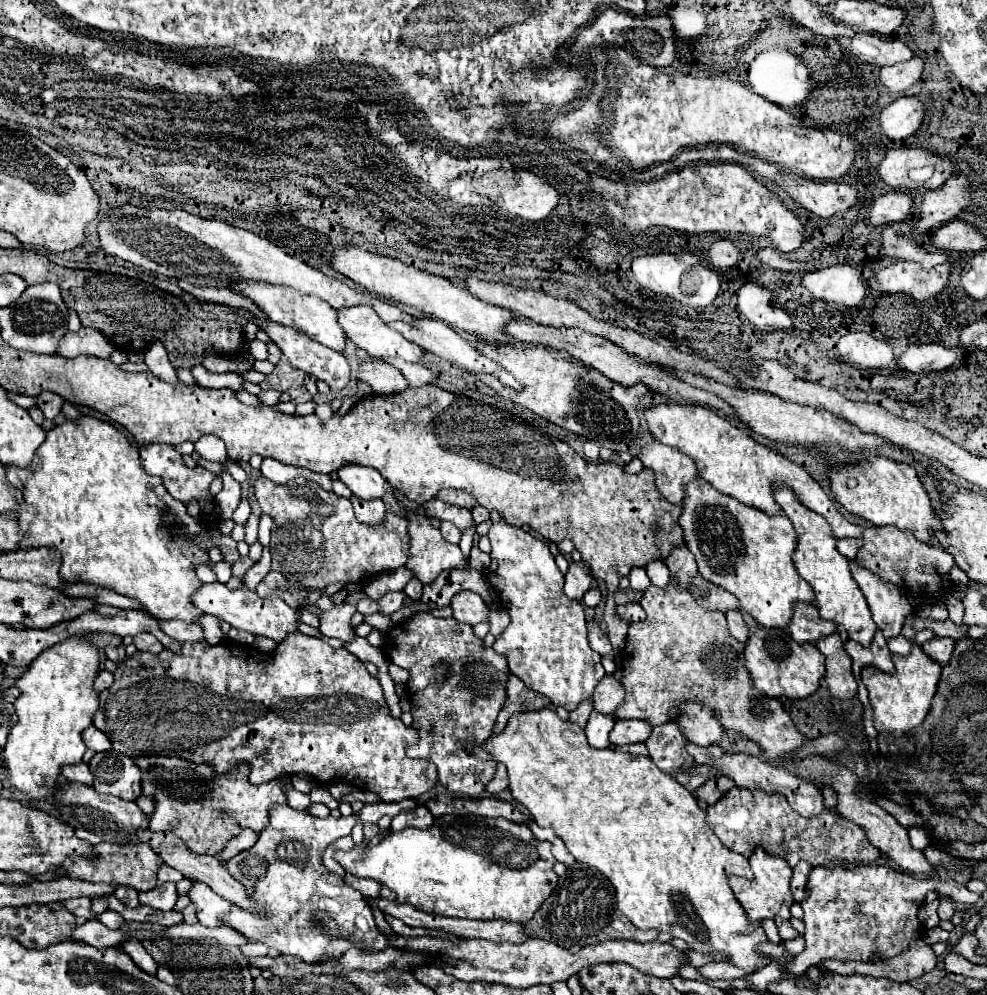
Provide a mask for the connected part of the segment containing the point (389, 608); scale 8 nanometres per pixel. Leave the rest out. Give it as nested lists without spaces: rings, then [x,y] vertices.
[[[391,592],[391,594],[385,594],[381,600],[379,600],[379,606],[381,606],[381,612],[391,616],[395,610],[399,610],[403,606],[403,600],[405,600],[405,594],[403,592]]]

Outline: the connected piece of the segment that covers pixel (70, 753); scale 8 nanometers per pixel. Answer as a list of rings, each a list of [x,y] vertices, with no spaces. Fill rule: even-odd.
[[[73,636],[67,642],[59,642],[43,650],[37,660],[25,670],[25,674],[17,680],[17,688],[21,696],[15,700],[15,708],[19,714],[19,722],[11,728],[3,760],[9,770],[9,782],[13,788],[27,794],[29,800],[45,800],[51,796],[53,782],[61,774],[63,764],[77,764],[85,752],[85,744],[81,740],[81,732],[93,724],[93,714],[99,706],[99,696],[93,688],[95,676],[99,674],[99,650],[81,636]]]

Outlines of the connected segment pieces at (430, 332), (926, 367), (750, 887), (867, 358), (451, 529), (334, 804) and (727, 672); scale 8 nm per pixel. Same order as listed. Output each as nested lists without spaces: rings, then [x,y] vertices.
[[[413,318],[411,324],[405,324],[405,322],[389,322],[389,326],[391,326],[393,330],[397,330],[397,332],[401,332],[409,342],[415,342],[415,344],[421,346],[423,350],[433,352],[433,354],[437,354],[437,356],[441,356],[441,358],[445,358],[445,360],[449,360],[449,362],[459,364],[459,366],[465,368],[467,372],[493,374],[493,376],[497,376],[505,386],[511,386],[511,388],[515,388],[515,390],[521,390],[521,384],[519,384],[507,370],[503,370],[497,362],[493,362],[493,360],[485,358],[483,354],[479,354],[479,352],[477,352],[473,346],[469,346],[451,326],[443,324],[441,320],[433,320],[433,318]]]
[[[937,342],[912,344],[899,358],[899,364],[905,372],[929,374],[929,372],[947,370],[949,366],[953,366],[955,360],[959,360],[963,356],[963,352],[965,350],[961,350],[961,348],[947,348]]]
[[[757,846],[757,850],[753,850],[753,854],[749,856],[749,866],[753,872],[753,880],[745,880],[745,878],[737,878],[737,876],[729,876],[729,886],[735,892],[737,902],[741,904],[741,908],[745,910],[747,918],[751,922],[755,920],[765,920],[765,918],[789,918],[789,908],[793,904],[793,896],[789,890],[789,882],[791,882],[791,868],[787,866],[787,862],[779,856],[771,856],[763,850],[763,846]]]
[[[849,332],[839,340],[837,350],[847,362],[861,368],[883,368],[893,362],[893,348],[865,332]]]
[[[441,522],[441,534],[443,534],[443,538],[445,540],[449,540],[449,542],[453,542],[453,544],[459,544],[459,540],[461,540],[461,532],[457,530],[457,526],[455,524],[451,524],[451,522]]]
[[[317,786],[316,789],[313,789],[310,792],[310,799],[312,803],[323,803],[331,810],[339,808],[339,802],[331,796],[329,790],[324,786]]]
[[[673,576],[665,588],[655,588],[655,586],[647,588],[641,598],[641,606],[647,612],[647,620],[631,624],[625,650],[621,652],[621,662],[623,662],[621,682],[625,686],[625,700],[621,702],[621,706],[617,706],[615,718],[645,720],[651,726],[659,726],[673,720],[675,702],[681,704],[685,700],[695,700],[713,710],[725,730],[735,730],[747,736],[749,740],[757,742],[759,748],[765,752],[767,760],[775,764],[781,760],[789,762],[789,754],[795,752],[799,746],[803,746],[807,738],[797,732],[781,700],[763,696],[759,690],[755,690],[749,678],[749,670],[745,670],[745,656],[743,656],[745,646],[729,634],[725,614],[719,610],[701,608],[693,600],[693,596],[679,586],[679,582]]]

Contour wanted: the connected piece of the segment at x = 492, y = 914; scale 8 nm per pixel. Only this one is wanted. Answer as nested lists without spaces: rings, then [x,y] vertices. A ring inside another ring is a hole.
[[[441,816],[435,818],[433,828],[405,828],[393,832],[377,846],[353,846],[353,850],[335,850],[335,860],[351,874],[359,878],[379,880],[383,886],[397,894],[397,902],[411,904],[417,910],[449,916],[449,918],[471,918],[471,920],[509,920],[525,924],[541,908],[543,900],[555,890],[559,876],[553,872],[555,858],[551,844],[537,840],[525,824],[515,824],[505,818],[483,818],[483,816]]]

